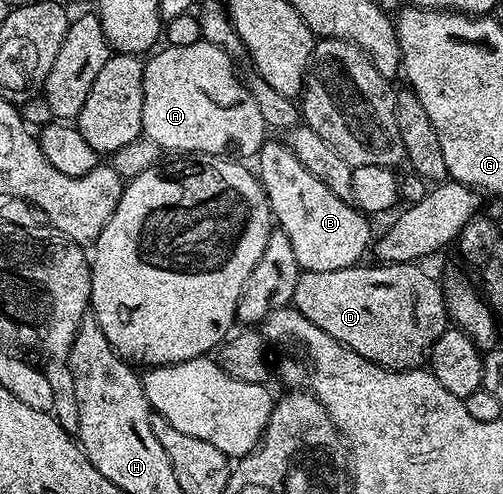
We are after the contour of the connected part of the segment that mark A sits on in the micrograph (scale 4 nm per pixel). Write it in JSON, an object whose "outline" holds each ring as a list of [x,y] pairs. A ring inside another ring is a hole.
{"outline":[[[203,40],[185,44],[182,48],[165,45],[163,49],[157,49],[144,62],[143,137],[154,140],[154,144],[158,144],[161,151],[176,150],[172,152],[183,152],[188,156],[223,155],[227,151],[224,149],[231,142],[236,145],[236,150],[240,154],[259,155],[262,144],[266,141],[262,112],[258,112],[258,104],[254,104],[254,96],[250,96],[250,92],[245,88],[238,70],[236,74],[237,63],[228,53]]]}

